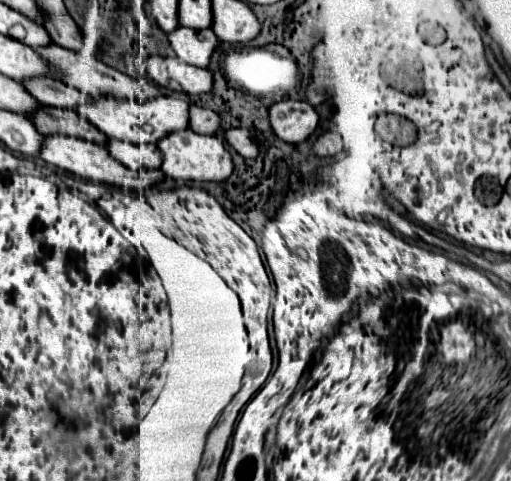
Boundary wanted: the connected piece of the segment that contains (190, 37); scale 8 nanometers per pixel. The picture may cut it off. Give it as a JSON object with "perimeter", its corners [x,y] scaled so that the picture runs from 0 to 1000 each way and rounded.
{"perimeter":[[[344,56],[337,69],[329,69],[329,89],[348,123],[380,139],[403,139],[419,98],[427,94],[427,77],[411,60]]]}

